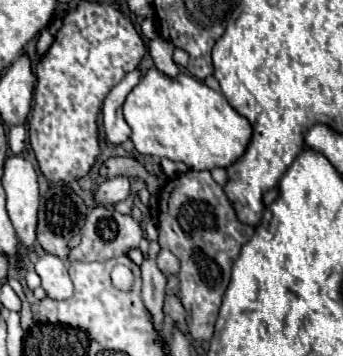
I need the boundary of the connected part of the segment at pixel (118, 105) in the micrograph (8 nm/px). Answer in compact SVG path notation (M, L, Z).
M133 69L105 97L105 105L103 105L103 137L105 137L105 141L109 141L113 145L123 143L123 141L127 141L131 137L131 129L123 119L123 101L127 97L127 93L141 81L141 77L143 77L143 73L139 69Z

